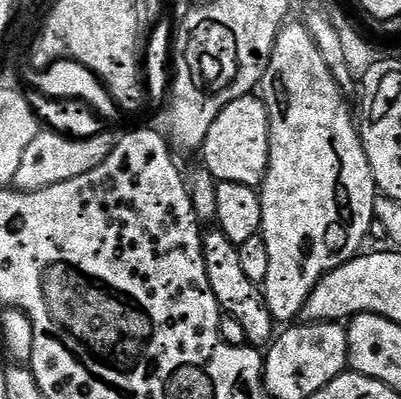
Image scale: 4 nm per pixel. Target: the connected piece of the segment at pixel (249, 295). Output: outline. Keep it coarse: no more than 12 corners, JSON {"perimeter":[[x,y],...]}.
{"perimeter":[[202,235],[202,258],[221,313],[249,345],[278,332],[263,287],[242,270],[237,244]]}

